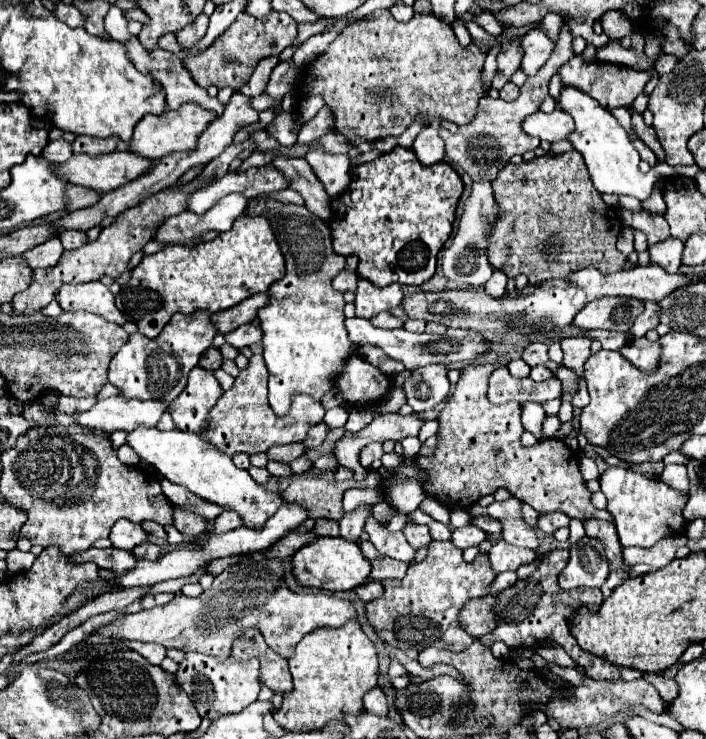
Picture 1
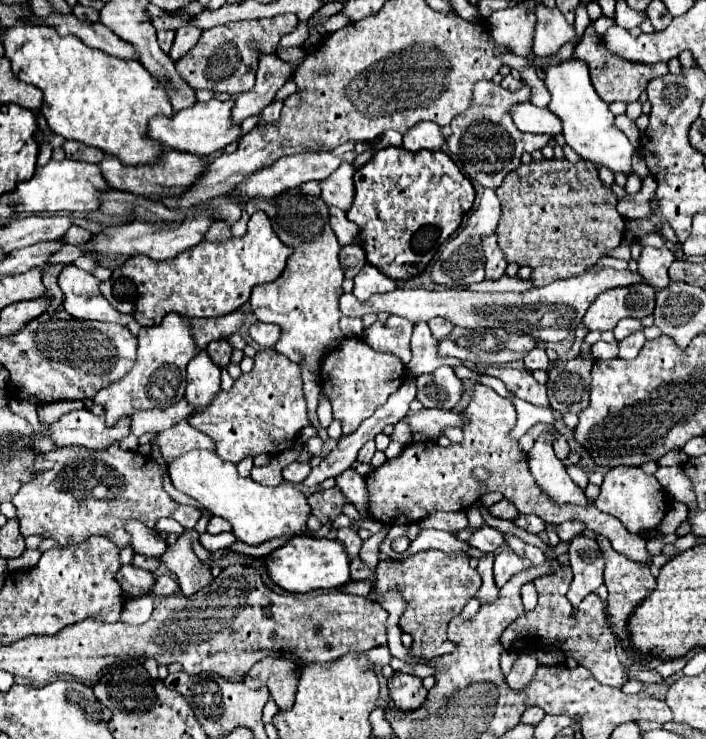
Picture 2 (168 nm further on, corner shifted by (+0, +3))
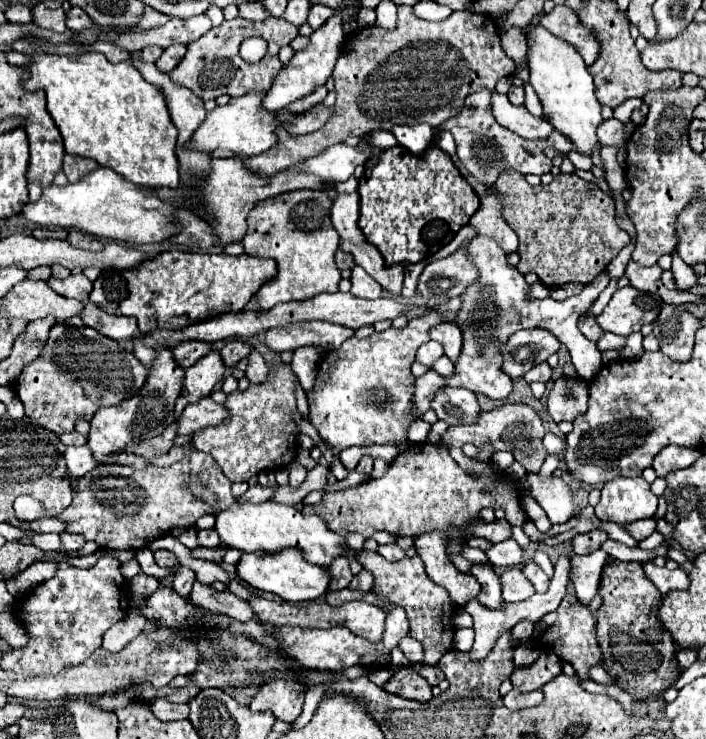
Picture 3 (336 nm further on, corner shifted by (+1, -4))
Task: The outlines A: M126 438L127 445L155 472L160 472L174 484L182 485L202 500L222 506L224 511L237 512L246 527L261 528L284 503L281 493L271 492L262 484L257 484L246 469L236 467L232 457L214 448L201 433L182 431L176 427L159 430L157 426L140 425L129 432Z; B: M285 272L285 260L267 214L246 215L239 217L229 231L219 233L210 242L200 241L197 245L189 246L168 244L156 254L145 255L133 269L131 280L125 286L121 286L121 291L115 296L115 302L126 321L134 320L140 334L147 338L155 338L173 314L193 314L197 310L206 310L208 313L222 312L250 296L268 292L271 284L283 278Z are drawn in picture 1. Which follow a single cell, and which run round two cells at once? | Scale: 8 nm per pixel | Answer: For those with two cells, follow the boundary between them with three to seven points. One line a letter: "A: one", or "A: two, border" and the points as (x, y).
A: one
B: one

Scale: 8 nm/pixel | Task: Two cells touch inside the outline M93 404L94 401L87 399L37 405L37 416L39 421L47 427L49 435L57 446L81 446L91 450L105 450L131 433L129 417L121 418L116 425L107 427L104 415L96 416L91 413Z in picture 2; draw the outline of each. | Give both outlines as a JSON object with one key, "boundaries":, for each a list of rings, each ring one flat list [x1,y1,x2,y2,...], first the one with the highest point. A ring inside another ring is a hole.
{"boundaries":[[[63,400,56,403,47,403,46,405,37,405,37,416,39,421,48,427,53,422,59,421,59,418,65,416,70,411,87,409,90,410,94,401,87,400]],[[83,409,66,413,47,429,57,446,105,450,131,433,130,424,130,418,125,417,116,425,107,427,104,415,96,416,90,410]]]}

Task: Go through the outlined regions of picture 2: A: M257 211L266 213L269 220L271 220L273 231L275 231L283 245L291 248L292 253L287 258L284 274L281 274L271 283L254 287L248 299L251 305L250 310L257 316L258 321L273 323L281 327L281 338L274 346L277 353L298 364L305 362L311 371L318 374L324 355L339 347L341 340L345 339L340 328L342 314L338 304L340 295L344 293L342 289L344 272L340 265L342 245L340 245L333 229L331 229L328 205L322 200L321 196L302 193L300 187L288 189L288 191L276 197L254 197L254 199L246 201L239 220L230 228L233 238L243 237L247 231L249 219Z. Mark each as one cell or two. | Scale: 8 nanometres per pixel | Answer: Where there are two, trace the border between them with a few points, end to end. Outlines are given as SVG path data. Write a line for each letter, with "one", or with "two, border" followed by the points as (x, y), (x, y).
A: one

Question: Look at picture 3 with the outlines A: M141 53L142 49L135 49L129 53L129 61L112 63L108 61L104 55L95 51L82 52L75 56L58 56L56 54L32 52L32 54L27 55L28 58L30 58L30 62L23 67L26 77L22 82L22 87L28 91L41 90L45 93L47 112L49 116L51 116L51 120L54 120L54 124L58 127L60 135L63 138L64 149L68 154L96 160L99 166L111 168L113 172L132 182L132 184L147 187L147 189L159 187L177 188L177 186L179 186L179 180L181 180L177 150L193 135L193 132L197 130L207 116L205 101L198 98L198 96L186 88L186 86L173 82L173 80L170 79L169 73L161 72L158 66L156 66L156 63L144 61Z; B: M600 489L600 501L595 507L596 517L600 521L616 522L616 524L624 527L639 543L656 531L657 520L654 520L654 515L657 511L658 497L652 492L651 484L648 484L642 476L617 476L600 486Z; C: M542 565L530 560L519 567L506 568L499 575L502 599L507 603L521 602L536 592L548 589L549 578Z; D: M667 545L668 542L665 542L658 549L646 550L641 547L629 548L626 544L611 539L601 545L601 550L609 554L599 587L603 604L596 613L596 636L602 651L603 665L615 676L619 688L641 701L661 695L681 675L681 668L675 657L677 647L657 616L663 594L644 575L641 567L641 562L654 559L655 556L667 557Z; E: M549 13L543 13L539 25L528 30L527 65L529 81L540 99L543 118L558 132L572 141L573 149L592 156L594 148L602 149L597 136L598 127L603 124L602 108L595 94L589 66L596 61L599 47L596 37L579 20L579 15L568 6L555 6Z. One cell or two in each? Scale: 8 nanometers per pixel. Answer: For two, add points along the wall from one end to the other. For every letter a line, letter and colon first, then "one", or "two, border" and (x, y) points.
A: two, border (129, 61), (144, 79), (159, 89), (176, 129), (176, 143), (179, 146)
B: two, border (653, 518), (638, 519), (624, 527)
C: two, border (520, 566), (521, 572), (536, 591)
D: two, border (609, 557), (614, 556), (617, 559), (634, 560), (640, 563)
E: two, border (539, 25), (567, 41), (588, 66)

